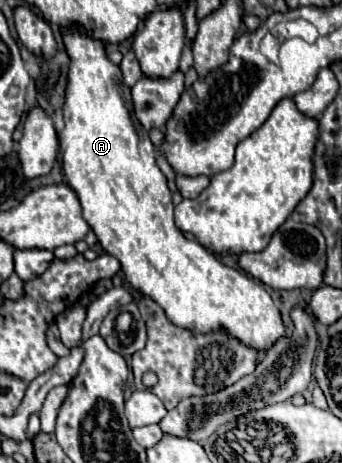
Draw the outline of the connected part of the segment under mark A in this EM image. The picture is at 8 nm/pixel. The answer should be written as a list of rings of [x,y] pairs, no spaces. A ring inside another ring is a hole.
[[[64,28],[62,34],[66,52],[72,60],[66,84],[66,102],[62,110],[66,124],[60,136],[62,168],[70,188],[76,192],[82,204],[84,220],[94,230],[98,242],[110,256],[118,258],[124,280],[130,284],[130,288],[152,298],[166,312],[174,326],[196,334],[224,330],[244,346],[256,352],[266,352],[272,344],[286,336],[286,324],[274,300],[260,282],[246,276],[244,272],[224,266],[212,252],[208,252],[196,240],[184,238],[184,234],[176,228],[172,194],[164,174],[156,166],[156,150],[148,134],[132,118],[132,110],[128,108],[132,100],[122,84],[120,68],[106,58],[104,44],[86,36],[80,28]]]

